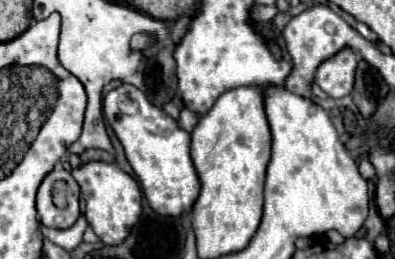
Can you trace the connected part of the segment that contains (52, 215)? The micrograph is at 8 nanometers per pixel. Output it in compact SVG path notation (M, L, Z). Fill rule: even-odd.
M52 170L44 178L38 190L38 198L36 198L40 222L48 228L70 228L80 216L78 194L80 194L80 188L68 170ZM56 182L64 182L68 188L68 202L62 208L54 204L54 184Z

